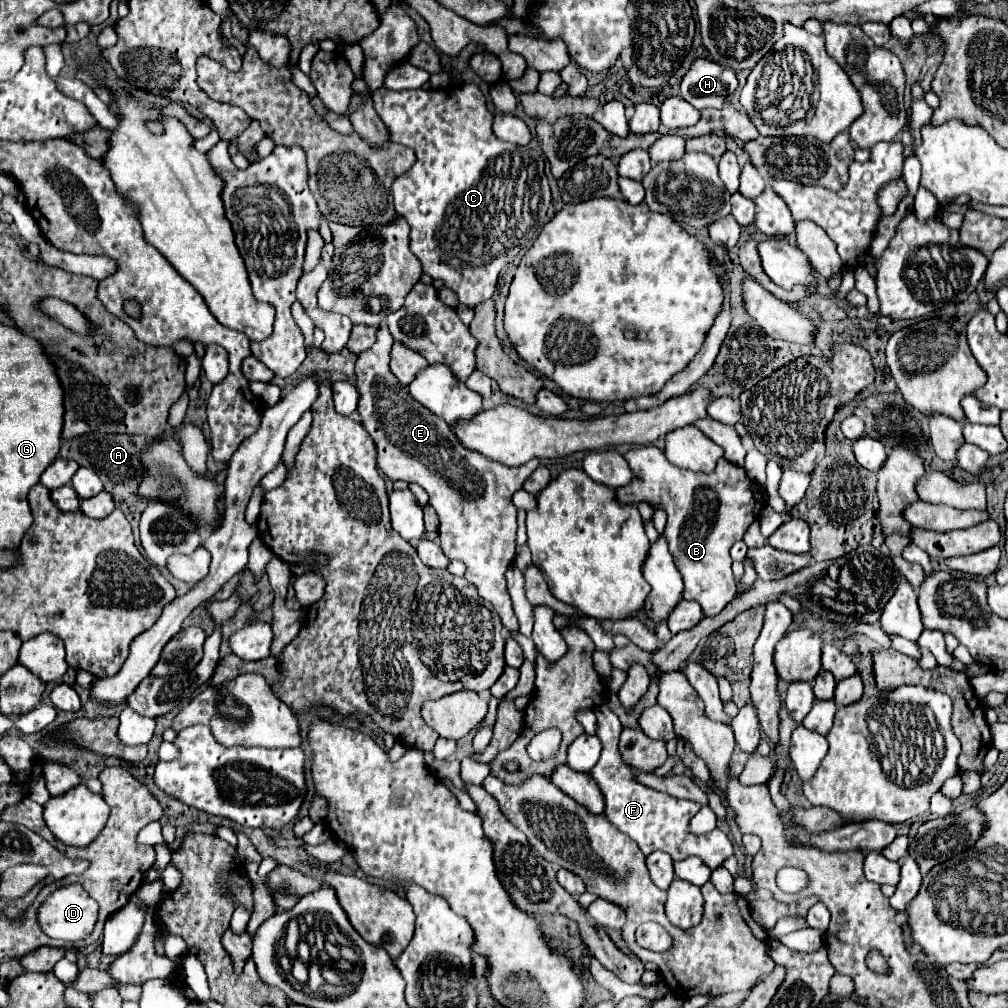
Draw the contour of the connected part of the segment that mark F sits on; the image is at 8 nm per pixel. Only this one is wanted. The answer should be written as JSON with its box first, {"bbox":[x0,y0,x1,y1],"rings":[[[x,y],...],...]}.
{"bbox":[592,705,734,869],"rings":[[[608,705],[596,707],[594,713],[598,717],[602,755],[600,755],[600,761],[596,763],[596,767],[592,769],[592,777],[604,795],[606,819],[612,825],[616,825],[622,833],[626,833],[630,839],[634,839],[644,855],[650,855],[652,851],[660,849],[660,851],[666,851],[674,861],[696,855],[710,869],[720,867],[722,861],[734,853],[732,843],[728,841],[726,833],[722,833],[720,829],[714,829],[710,839],[706,835],[704,837],[690,835],[688,821],[698,813],[700,805],[692,803],[692,801],[682,801],[682,799],[670,797],[666,793],[660,793],[660,791],[654,791],[654,789],[642,785],[636,779],[636,769],[632,765],[628,765],[618,751],[618,741],[620,741],[620,733],[622,733],[622,725],[618,721],[618,715]]]}

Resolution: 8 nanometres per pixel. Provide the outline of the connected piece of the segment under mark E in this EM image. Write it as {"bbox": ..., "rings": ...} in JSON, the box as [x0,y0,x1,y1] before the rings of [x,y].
{"bbox":[356,325,540,631],"rings":[[[386,325],[378,327],[376,337],[376,343],[368,351],[360,353],[356,361],[356,389],[360,393],[358,413],[362,417],[362,427],[376,445],[376,465],[392,481],[418,483],[426,489],[430,505],[440,519],[438,533],[444,553],[448,559],[460,559],[466,563],[464,577],[476,585],[482,599],[494,605],[504,627],[518,631],[518,621],[512,611],[512,599],[504,579],[504,573],[516,555],[516,507],[512,505],[512,493],[524,485],[540,461],[532,459],[522,467],[508,467],[478,451],[466,449],[454,429],[412,399],[408,389],[392,375],[388,363],[394,339]]]}

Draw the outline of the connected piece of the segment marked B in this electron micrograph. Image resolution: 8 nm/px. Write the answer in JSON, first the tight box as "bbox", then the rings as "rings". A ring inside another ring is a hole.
{"bbox":[614,445,764,615],"rings":[[[654,445],[634,447],[624,453],[624,459],[632,469],[632,481],[614,489],[616,501],[622,505],[650,503],[654,509],[666,511],[666,541],[676,569],[684,579],[682,597],[698,601],[704,615],[718,615],[736,591],[730,547],[742,539],[744,531],[760,515],[764,507],[764,489],[754,481],[748,481],[744,469],[724,457],[710,475],[672,465],[664,451]],[[700,487],[712,487],[712,499],[700,503],[700,495],[696,495]],[[758,497],[762,497],[762,505]]]}

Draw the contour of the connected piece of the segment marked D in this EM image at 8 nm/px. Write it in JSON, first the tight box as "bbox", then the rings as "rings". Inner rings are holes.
{"bbox":[38,883,98,943],"rings":[[[78,883],[54,889],[38,909],[38,923],[42,931],[52,939],[70,941],[70,943],[86,939],[96,925],[96,917],[98,917],[98,903],[90,899],[88,891]]]}

